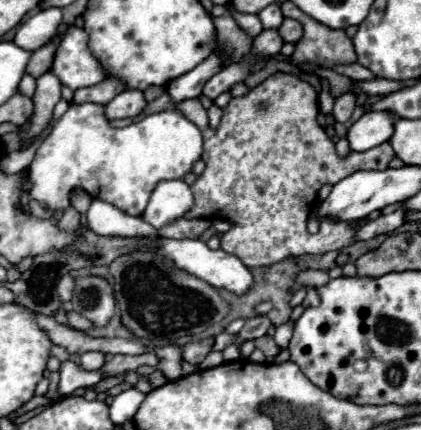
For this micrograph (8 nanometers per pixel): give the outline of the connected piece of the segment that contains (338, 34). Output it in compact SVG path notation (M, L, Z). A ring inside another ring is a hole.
M282 3L282 15L300 21L304 27L304 35L290 55L290 63L312 63L326 69L356 63L354 43L344 29L330 29L322 25L320 21L308 17L294 3Z

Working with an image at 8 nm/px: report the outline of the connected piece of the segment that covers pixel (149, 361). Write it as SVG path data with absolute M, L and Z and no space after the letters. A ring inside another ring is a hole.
M142 353L142 355L114 355L110 361L104 363L104 367L100 369L106 377L114 377L126 371L136 371L140 365L158 365L158 357L156 353Z

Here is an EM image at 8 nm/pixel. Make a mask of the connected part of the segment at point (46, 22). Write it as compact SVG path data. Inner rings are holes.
M48 7L22 23L22 27L16 33L14 43L22 49L38 49L44 43L50 41L50 37L56 33L58 25L62 21L62 9L60 7Z

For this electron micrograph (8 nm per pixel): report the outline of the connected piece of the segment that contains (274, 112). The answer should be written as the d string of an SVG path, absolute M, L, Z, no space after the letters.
M274 73L246 97L234 97L222 109L224 115L218 129L210 129L208 115L198 99L174 103L168 93L148 102L139 116L110 123L121 128L166 109L178 109L190 119L204 137L202 159L206 169L198 175L194 185L190 185L194 207L186 213L186 219L228 219L232 229L220 237L220 247L226 253L236 255L246 267L262 267L284 261L286 257L338 251L352 245L356 241L356 231L360 229L358 221L348 221L348 227L344 229L320 231L316 235L306 233L306 219L316 195L322 185L334 185L354 171L386 169L394 157L390 143L372 147L364 153L350 151L346 157L340 157L334 141L316 121L316 97L314 87L300 77Z

